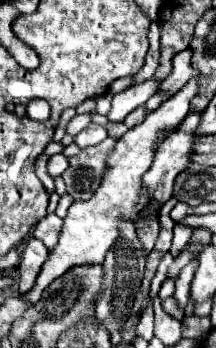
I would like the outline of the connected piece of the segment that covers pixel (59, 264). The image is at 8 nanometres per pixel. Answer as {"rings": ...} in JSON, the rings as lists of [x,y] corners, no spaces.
{"rings":[[[190,79],[178,93],[174,93],[170,99],[166,99],[158,109],[146,115],[146,119],[132,127],[122,139],[118,139],[110,159],[108,159],[108,171],[104,173],[104,183],[98,187],[96,195],[88,201],[74,201],[68,209],[68,215],[64,219],[64,227],[60,231],[60,241],[56,249],[50,253],[48,261],[44,263],[36,287],[26,295],[30,303],[36,303],[42,295],[42,291],[52,283],[52,279],[64,275],[64,271],[76,267],[76,265],[86,265],[86,263],[102,263],[106,251],[114,245],[118,239],[118,227],[122,221],[134,221],[134,217],[144,209],[148,203],[148,189],[142,183],[142,175],[148,171],[152,165],[152,159],[158,151],[160,145],[160,135],[168,137],[174,129],[180,127],[184,121],[192,97],[198,93],[198,81]]]}

